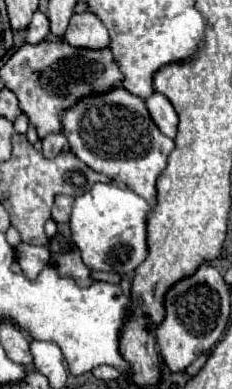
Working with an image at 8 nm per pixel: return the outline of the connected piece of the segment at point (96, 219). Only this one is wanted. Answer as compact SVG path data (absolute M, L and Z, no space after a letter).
M95 184L73 202L70 217L71 240L81 250L83 262L91 270L133 276L135 268L147 258L147 214L153 210L133 190L113 184Z

